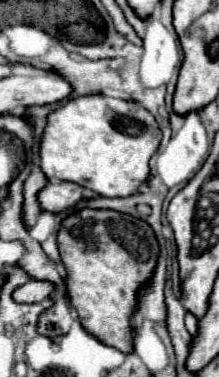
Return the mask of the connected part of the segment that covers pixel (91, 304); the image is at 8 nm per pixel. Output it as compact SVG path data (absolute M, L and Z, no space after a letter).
M81 209L63 219L57 243L69 273L67 295L79 313L81 325L101 343L121 353L133 353L131 317L133 309L137 309L137 293L153 277L159 259L153 229L125 213Z

